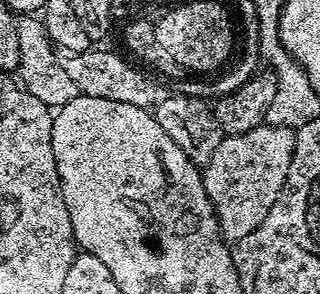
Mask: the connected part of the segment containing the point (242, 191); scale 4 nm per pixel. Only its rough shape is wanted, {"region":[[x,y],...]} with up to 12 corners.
{"region":[[263,123],[203,165],[225,241],[246,238],[288,183],[296,137]]}

